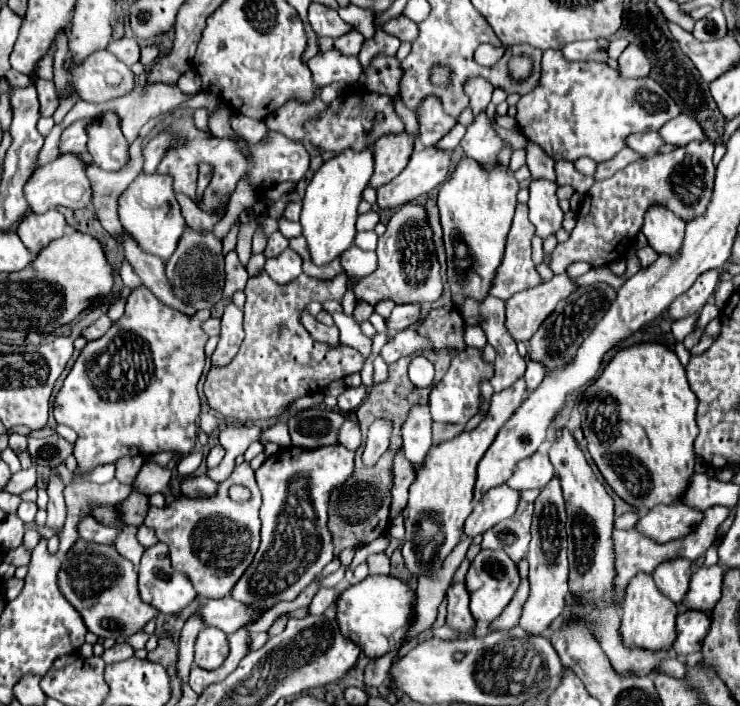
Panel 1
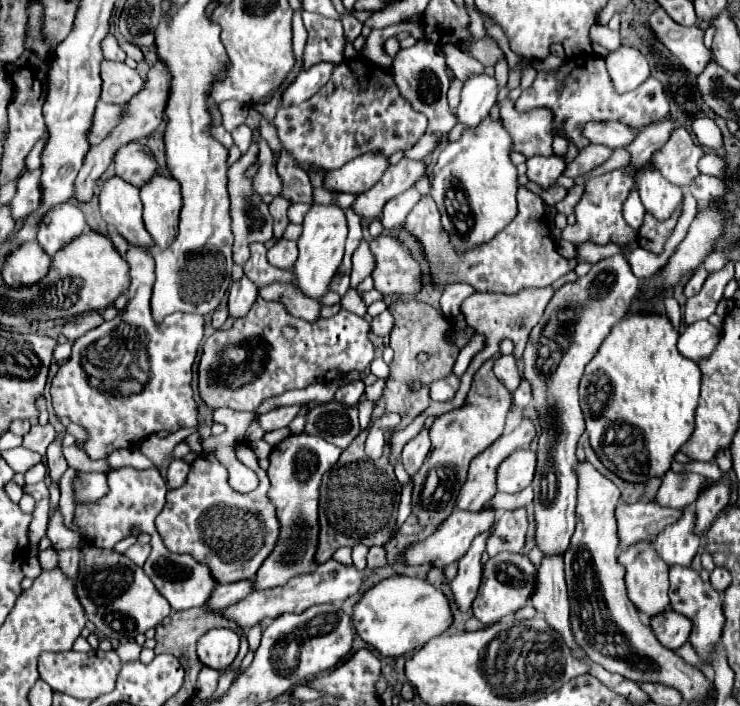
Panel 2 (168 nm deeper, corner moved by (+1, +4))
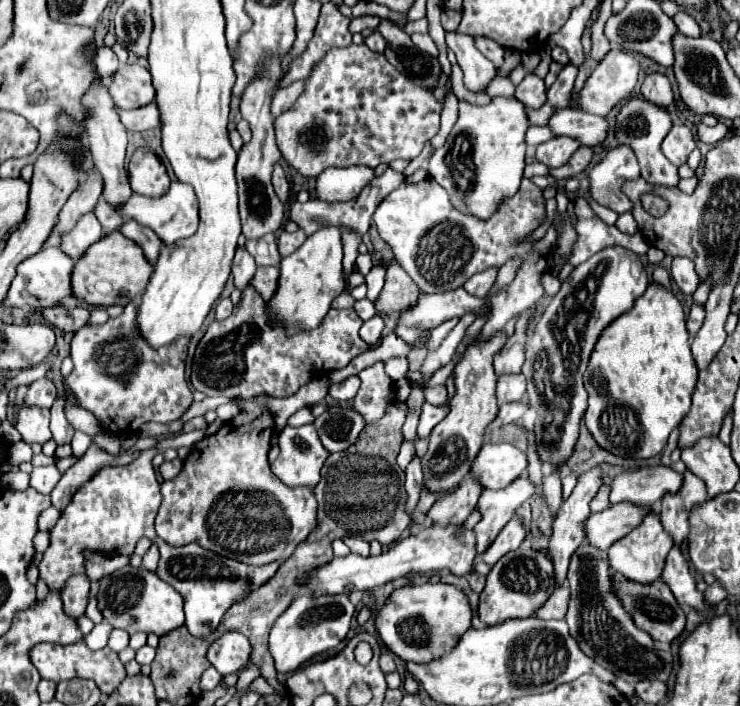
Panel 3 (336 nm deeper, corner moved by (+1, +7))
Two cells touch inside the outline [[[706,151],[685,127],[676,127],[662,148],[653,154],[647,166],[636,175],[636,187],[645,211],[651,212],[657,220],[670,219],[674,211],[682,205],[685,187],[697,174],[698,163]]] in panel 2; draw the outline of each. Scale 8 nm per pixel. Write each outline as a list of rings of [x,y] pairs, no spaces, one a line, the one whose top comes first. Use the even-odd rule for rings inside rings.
[[[676,127],[649,164],[661,171],[668,182],[686,187],[697,174],[698,163],[706,151],[685,127]]]
[[[647,164],[636,175],[636,187],[645,211],[657,220],[670,219],[682,205],[685,188],[668,182],[659,169]]]

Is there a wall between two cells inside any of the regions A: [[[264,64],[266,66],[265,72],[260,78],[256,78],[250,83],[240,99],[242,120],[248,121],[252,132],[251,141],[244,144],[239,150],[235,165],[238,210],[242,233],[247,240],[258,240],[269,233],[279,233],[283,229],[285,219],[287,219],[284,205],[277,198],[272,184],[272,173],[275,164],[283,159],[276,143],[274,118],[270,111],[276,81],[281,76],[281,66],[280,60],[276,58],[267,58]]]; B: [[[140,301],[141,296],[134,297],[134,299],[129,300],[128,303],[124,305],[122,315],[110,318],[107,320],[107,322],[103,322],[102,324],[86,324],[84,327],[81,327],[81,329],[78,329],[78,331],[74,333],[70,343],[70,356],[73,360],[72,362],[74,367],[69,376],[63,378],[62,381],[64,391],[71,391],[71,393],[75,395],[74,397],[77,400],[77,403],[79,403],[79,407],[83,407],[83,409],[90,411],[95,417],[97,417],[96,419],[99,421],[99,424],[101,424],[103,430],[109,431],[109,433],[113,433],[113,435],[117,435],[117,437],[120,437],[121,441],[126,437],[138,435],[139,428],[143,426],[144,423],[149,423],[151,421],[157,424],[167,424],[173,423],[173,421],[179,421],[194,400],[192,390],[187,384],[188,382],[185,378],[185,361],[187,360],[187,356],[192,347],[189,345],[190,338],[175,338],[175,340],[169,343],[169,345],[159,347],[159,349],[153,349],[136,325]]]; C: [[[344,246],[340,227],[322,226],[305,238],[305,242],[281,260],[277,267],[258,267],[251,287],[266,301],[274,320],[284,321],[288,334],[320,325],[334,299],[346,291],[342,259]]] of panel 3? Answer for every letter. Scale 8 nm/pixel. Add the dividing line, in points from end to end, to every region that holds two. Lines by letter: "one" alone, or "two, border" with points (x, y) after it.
A: one
B: one
C: two, border (279, 268), (277, 288), (274, 294), (266, 301)

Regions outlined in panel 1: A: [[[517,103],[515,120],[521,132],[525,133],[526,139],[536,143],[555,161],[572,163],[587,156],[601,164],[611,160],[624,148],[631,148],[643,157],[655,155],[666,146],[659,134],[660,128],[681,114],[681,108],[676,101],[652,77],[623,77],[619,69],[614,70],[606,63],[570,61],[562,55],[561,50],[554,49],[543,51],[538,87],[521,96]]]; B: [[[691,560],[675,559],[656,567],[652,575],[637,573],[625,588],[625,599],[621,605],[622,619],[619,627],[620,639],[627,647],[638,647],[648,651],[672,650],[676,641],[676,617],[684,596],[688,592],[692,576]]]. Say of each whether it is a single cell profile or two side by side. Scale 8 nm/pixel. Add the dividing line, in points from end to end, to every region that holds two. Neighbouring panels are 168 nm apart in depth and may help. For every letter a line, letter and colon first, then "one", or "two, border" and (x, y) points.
A: two, border (658, 131), (642, 130), (632, 133), (624, 141), (627, 147)
B: two, border (652, 575), (655, 586), (679, 606)

